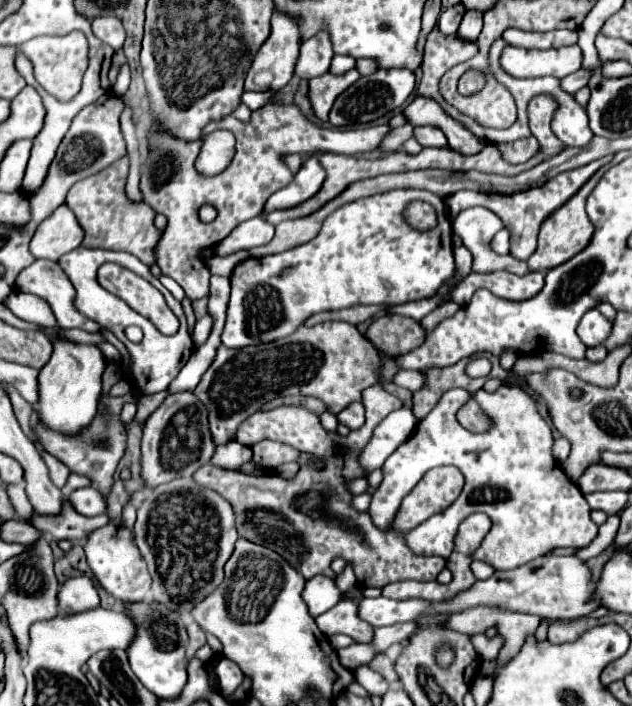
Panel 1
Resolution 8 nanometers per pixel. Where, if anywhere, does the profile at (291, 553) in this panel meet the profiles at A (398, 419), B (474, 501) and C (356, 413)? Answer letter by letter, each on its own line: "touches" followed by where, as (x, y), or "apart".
A: touches (377, 425)
B: touches (428, 518)
C: touches (365, 417)

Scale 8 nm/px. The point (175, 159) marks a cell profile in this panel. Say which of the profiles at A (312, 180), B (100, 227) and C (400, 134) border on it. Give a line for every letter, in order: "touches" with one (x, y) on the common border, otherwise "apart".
A: touches (274, 192)
B: touches (156, 247)
C: touches (383, 140)

